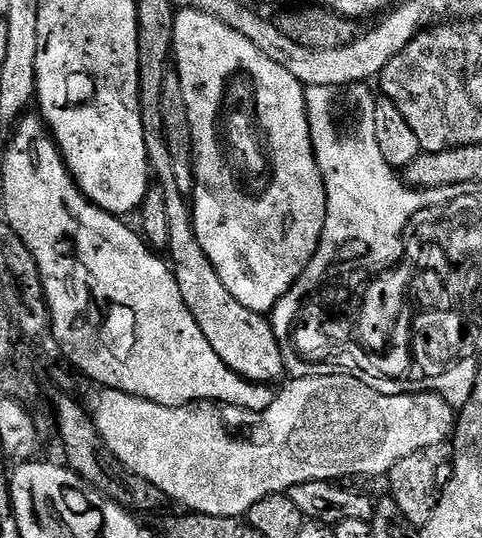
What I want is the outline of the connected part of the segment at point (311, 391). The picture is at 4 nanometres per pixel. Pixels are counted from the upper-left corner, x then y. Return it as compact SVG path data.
M345 371L343 373L327 373L326 375L314 375L313 377L298 377L292 380L289 380L287 384L277 392L274 403L270 403L270 407L264 413L255 413L249 409L239 409L233 405L221 405L218 401L196 401L193 405L179 405L178 407L166 407L162 403L154 403L150 399L142 399L141 397L135 397L129 393L123 393L117 389L106 389L103 387L93 388L93 393L89 395L88 401L86 400L86 408L90 416L92 416L92 421L98 427L98 433L102 435L102 439L106 443L108 450L116 456L117 461L124 469L128 469L134 474L135 477L141 477L143 481L148 482L149 485L158 487L158 491L164 493L165 498L169 502L177 501L180 505L185 505L183 508L185 510L201 513L202 515L214 515L215 517L238 517L243 518L250 511L250 507L254 507L254 503L258 503L258 499L266 499L268 493L287 493L288 490L298 487L299 485L305 485L311 481L335 481L339 482L340 477L376 477L379 475L387 475L393 467L398 464L402 459L406 459L406 455L414 455L414 451L422 451L422 447L434 447L435 445L443 445L445 442L451 438L458 420L457 410L453 407L450 402L445 399L445 397L440 397L436 392L431 393L399 393L398 395L386 395L383 391L383 388L377 387L375 389L372 385L367 385L360 377L351 377L351 372Z

